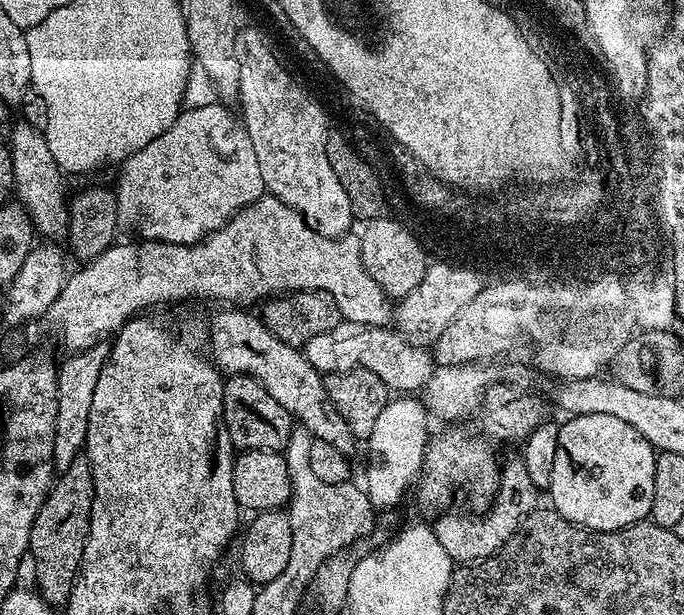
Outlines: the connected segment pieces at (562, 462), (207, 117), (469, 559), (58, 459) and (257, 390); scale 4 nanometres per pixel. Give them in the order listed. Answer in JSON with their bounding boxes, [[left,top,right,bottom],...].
[[547,414,657,532],[114,102,266,244],[431,458,538,565],[53,342,109,473],[223,375,294,453]]

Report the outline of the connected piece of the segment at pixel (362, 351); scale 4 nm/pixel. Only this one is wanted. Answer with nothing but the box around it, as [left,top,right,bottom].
[302,322,433,394]

